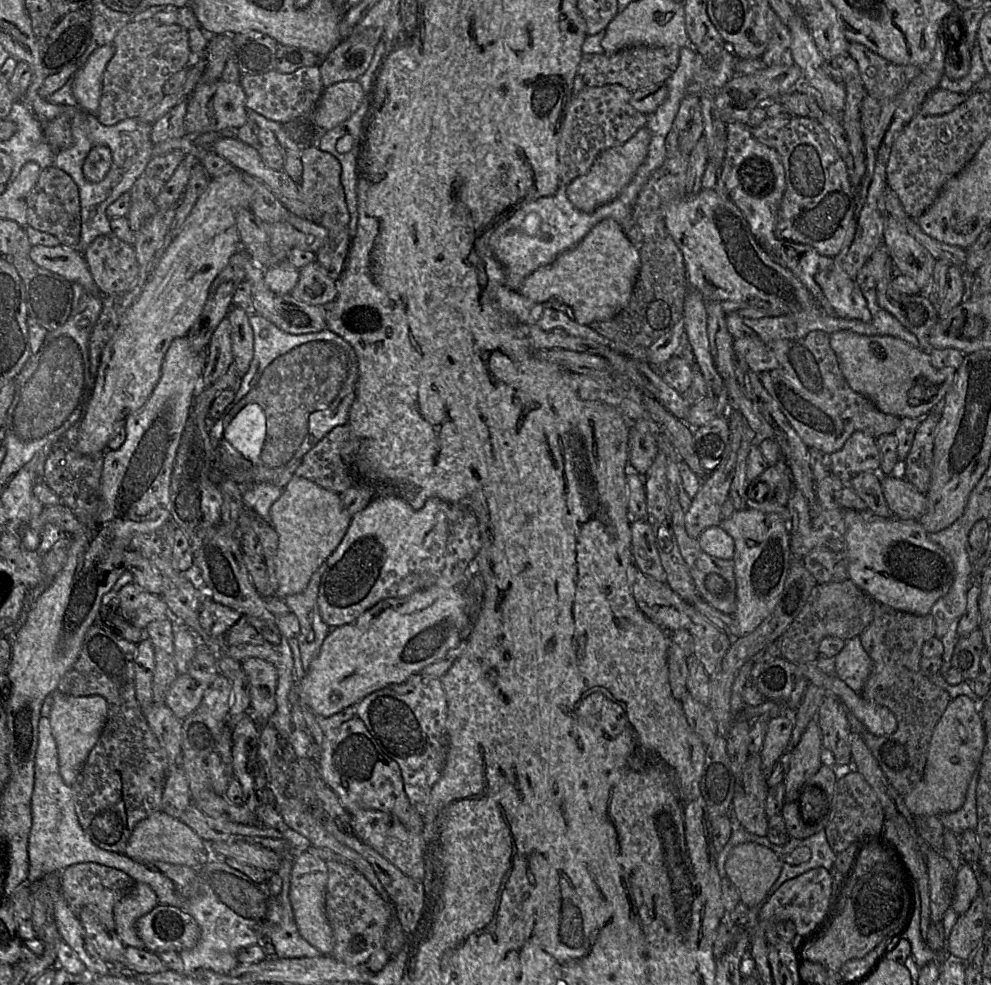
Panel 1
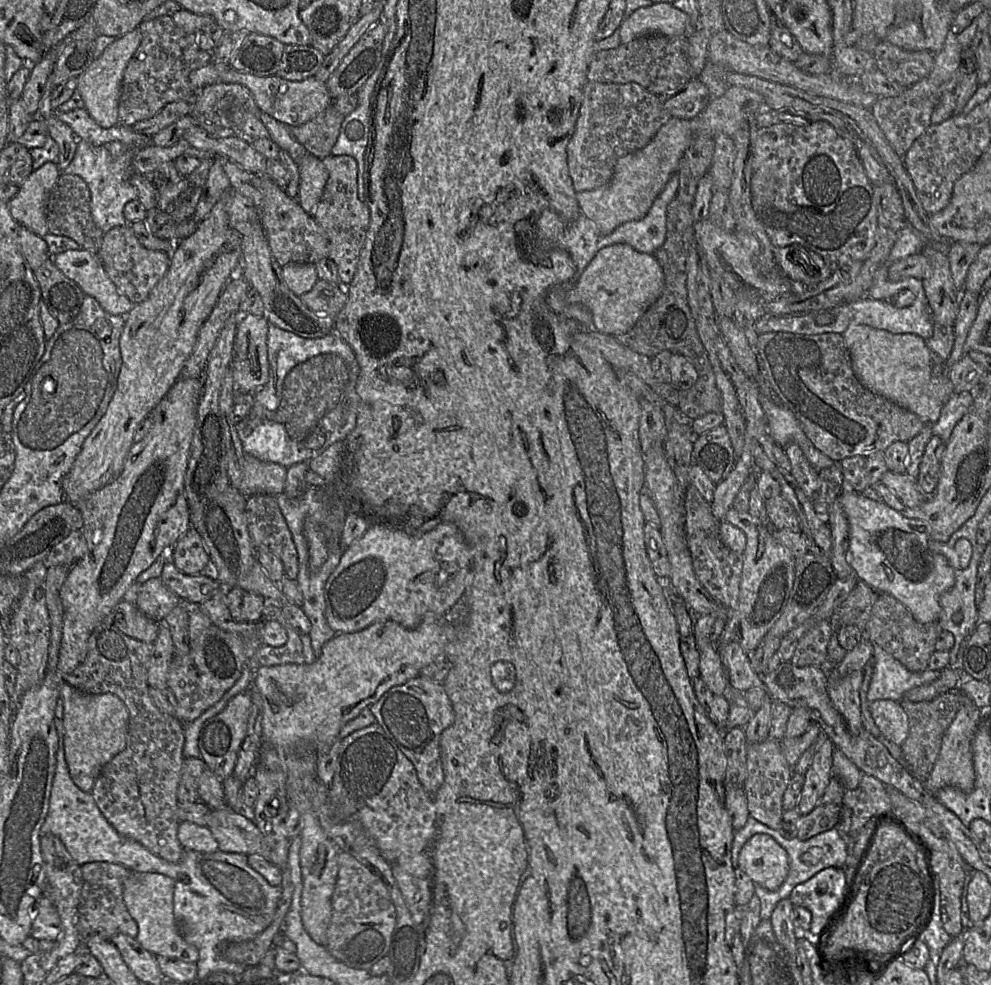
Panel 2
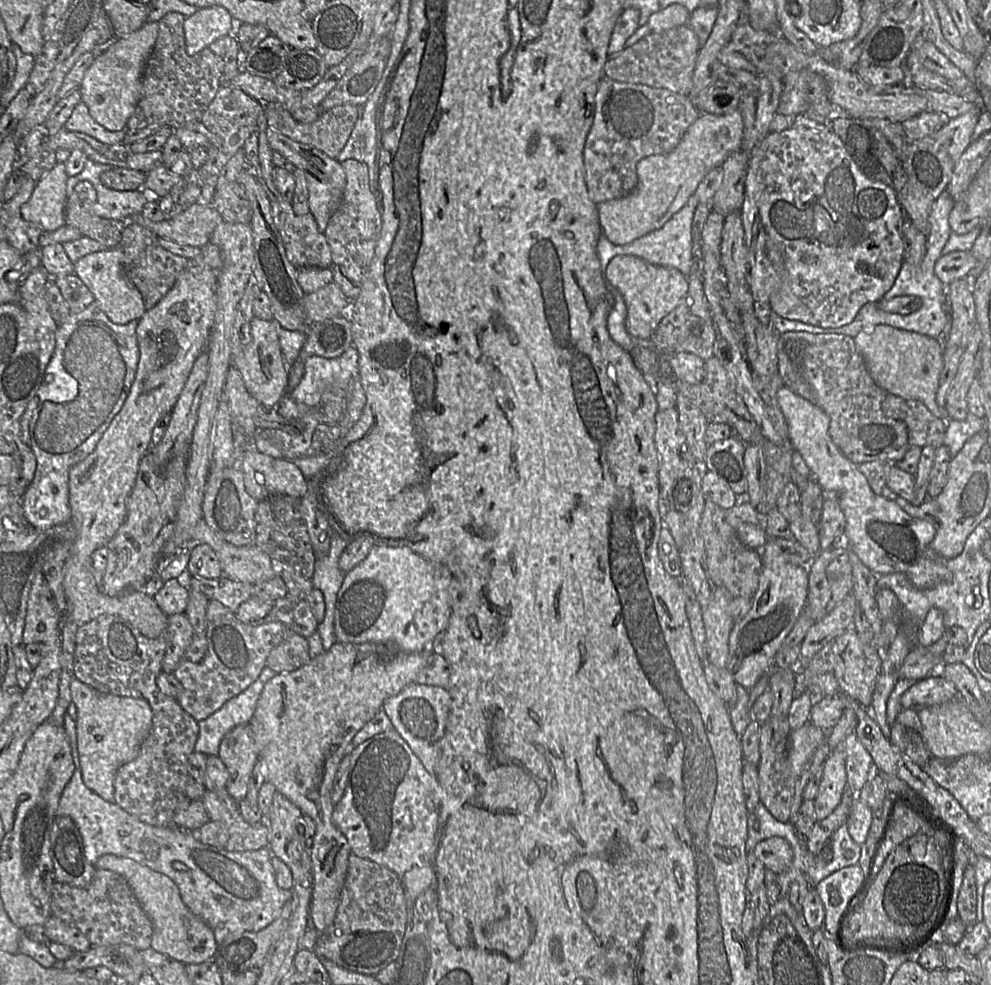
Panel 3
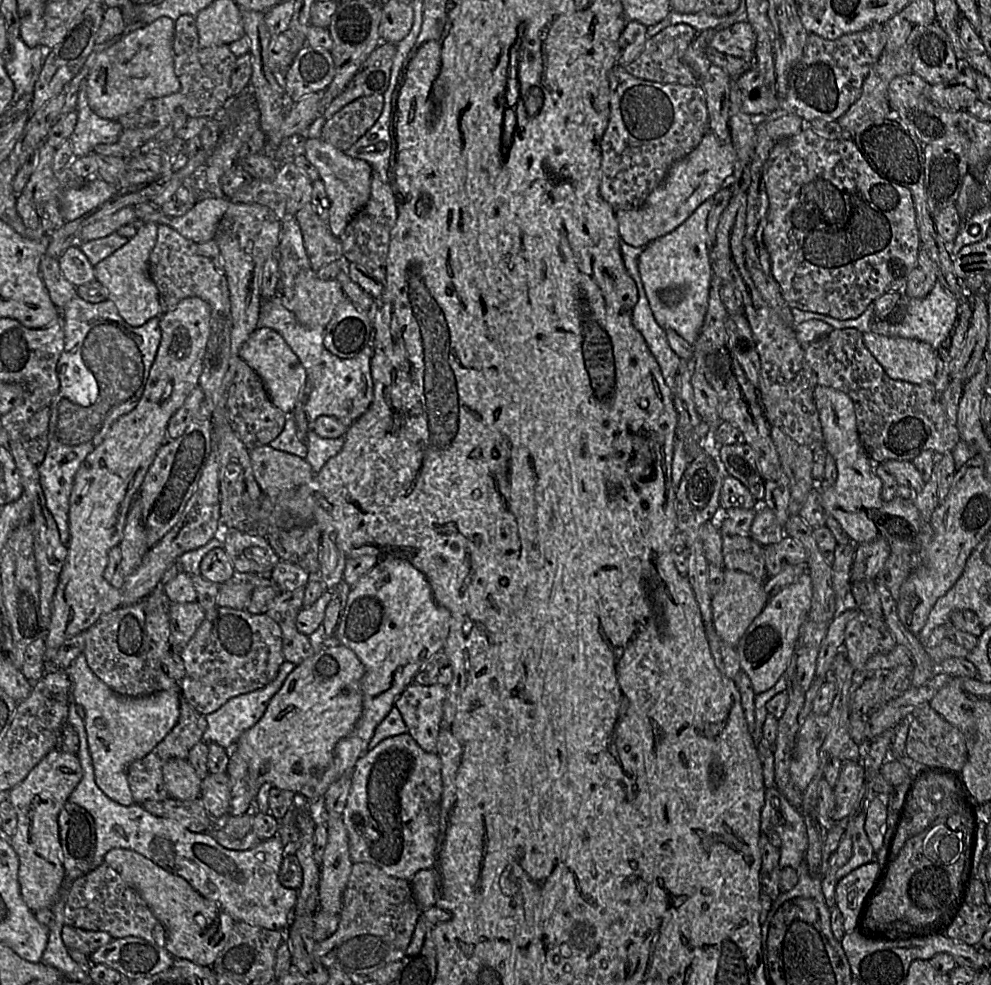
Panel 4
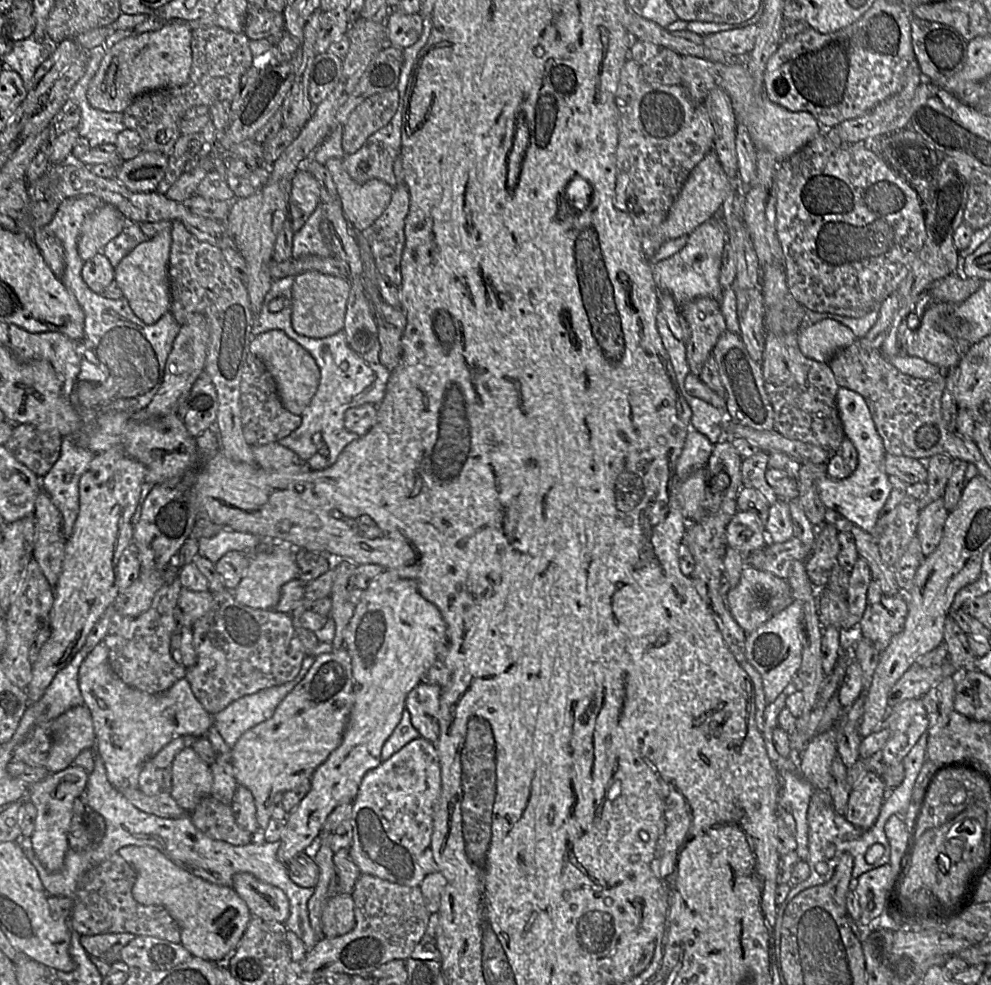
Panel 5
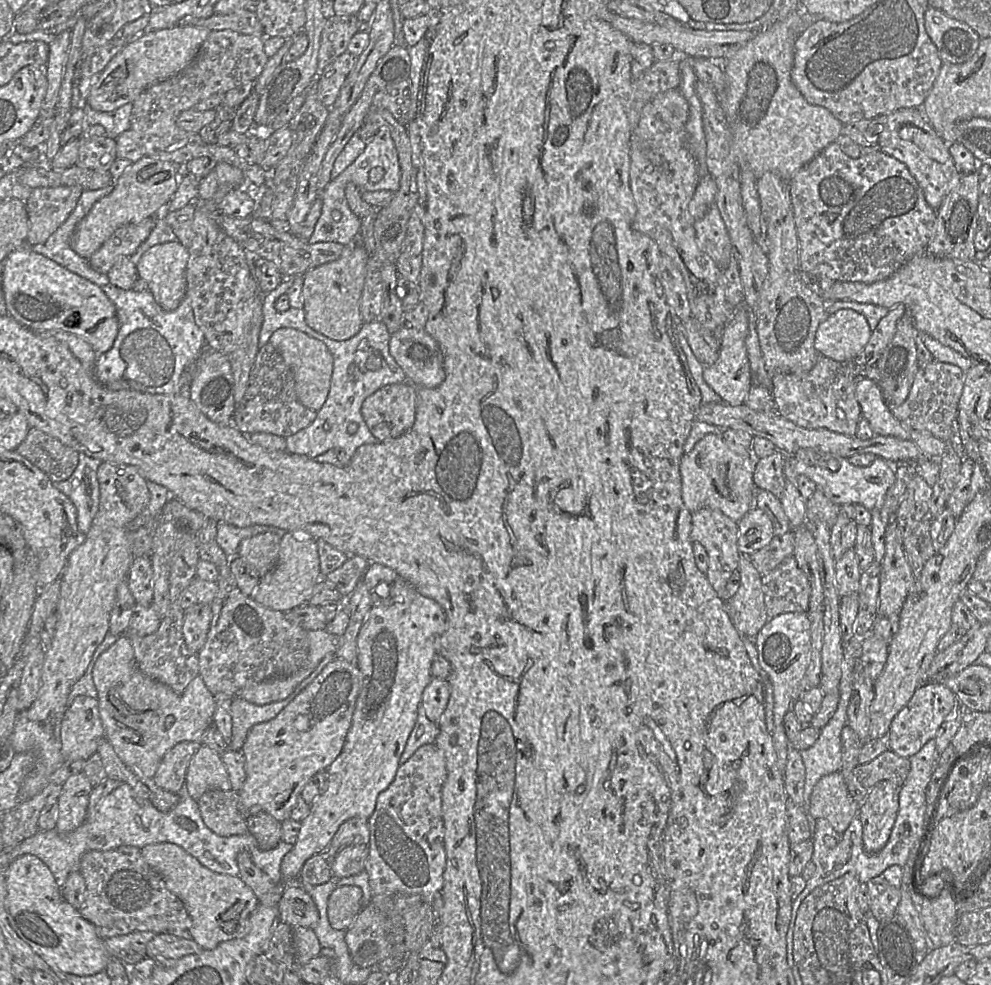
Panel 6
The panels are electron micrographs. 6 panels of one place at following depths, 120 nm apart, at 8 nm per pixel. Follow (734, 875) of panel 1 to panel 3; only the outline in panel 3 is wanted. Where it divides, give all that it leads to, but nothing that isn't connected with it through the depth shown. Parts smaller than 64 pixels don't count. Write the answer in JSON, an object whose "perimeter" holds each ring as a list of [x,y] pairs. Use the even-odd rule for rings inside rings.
{"perimeter":[[[772,836],[761,840],[755,845],[753,852],[766,870],[777,875],[786,872],[792,865],[793,851],[782,837]]]}

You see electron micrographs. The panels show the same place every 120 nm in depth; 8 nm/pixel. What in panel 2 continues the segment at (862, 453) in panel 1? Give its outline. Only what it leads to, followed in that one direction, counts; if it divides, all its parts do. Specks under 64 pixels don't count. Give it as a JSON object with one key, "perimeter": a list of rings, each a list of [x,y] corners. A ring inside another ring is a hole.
{"perimeter":[[[882,451],[848,457],[836,463],[841,469],[845,488],[857,492],[880,482],[887,471]]]}

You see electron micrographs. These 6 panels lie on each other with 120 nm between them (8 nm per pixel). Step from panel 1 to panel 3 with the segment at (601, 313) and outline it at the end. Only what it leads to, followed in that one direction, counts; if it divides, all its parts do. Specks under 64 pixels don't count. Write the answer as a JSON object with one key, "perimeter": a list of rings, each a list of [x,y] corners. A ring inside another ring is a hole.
{"perimeter":[[[617,255],[613,257],[603,270],[606,281],[623,297],[627,314],[625,327],[634,338],[648,340],[661,320],[675,309],[688,291],[687,275],[676,268],[653,265],[639,257],[632,255]]]}

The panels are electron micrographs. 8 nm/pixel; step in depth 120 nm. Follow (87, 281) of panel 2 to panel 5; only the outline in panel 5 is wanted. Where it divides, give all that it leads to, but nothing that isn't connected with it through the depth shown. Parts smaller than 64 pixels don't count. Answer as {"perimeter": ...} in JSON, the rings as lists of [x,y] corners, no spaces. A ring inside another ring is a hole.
{"perimeter":[[[162,231],[136,246],[115,267],[114,282],[134,314],[145,324],[157,322],[170,309],[171,296],[168,281],[170,248],[170,232]]]}

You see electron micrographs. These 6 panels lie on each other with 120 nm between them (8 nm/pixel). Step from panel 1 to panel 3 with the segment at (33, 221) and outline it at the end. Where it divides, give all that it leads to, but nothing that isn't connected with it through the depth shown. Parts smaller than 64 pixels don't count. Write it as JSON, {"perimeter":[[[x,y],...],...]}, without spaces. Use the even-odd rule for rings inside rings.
{"perimeter":[[[90,182],[77,183],[73,193],[67,197],[65,225],[77,228],[84,237],[96,240],[107,248],[117,247],[128,222],[92,214],[90,210],[96,198],[96,190]]]}

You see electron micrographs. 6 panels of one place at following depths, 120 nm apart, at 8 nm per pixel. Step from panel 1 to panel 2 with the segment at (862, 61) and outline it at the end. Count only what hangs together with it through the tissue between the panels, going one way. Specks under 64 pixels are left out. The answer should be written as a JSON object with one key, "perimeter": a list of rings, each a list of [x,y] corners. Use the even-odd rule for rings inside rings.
{"perimeter":[[[880,42],[871,55],[878,71],[906,88],[928,76],[934,65],[934,54],[927,50],[903,50],[887,42]]]}

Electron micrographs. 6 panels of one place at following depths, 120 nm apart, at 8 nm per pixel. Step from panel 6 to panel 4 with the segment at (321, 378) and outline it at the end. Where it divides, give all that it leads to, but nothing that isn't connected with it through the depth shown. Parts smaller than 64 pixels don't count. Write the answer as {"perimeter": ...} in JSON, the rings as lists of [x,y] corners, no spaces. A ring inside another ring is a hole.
{"perimeter":[[[271,328],[254,330],[241,348],[240,359],[259,375],[272,403],[285,415],[290,415],[305,385],[307,372],[283,337]]]}

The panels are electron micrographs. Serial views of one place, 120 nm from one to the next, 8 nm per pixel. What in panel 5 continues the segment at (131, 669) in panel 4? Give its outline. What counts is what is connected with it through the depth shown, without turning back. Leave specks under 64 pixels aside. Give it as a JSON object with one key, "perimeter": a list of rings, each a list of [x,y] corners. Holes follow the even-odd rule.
{"perimeter":[[[170,565],[165,570],[165,583],[143,614],[134,618],[123,617],[115,609],[109,631],[102,642],[109,649],[109,663],[114,673],[128,686],[151,694],[168,690],[184,679],[188,671],[174,659],[171,650],[172,636],[178,627],[174,609],[183,589],[178,577],[179,570],[177,565]]]}

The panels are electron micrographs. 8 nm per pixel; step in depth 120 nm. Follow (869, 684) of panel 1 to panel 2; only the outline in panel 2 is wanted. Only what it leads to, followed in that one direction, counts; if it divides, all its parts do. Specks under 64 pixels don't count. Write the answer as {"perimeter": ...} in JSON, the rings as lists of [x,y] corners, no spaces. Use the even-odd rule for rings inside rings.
{"perimeter":[[[878,594],[870,619],[864,629],[864,636],[865,639],[892,655],[908,670],[922,672],[927,669],[929,659],[936,651],[935,643],[941,631],[938,621],[920,623],[899,600],[888,594]],[[948,692],[930,701],[912,702],[902,698],[899,704],[906,712],[909,721],[908,737],[900,745],[902,761],[915,778],[924,781],[937,760],[942,737],[954,720],[958,710],[965,704],[974,703],[962,693]]]}

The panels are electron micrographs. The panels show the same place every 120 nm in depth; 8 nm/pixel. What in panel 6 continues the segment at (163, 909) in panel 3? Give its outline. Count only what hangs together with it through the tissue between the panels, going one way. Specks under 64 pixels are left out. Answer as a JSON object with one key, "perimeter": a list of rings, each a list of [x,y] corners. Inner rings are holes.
{"perimeter":[[[173,843],[149,844],[140,848],[140,852],[146,863],[162,877],[166,887],[183,902],[192,919],[191,938],[203,950],[214,949],[222,942],[240,938],[247,933],[250,927],[250,917],[259,904],[259,900],[238,875],[232,876],[213,872],[183,848]]]}

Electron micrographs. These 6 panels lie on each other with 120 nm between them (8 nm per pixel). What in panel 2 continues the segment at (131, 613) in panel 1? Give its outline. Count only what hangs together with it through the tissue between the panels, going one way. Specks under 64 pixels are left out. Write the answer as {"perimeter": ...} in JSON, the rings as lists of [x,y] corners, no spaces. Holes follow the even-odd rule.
{"perimeter":[[[159,578],[149,579],[141,584],[135,601],[136,607],[155,621],[162,621],[180,603],[181,599]]]}

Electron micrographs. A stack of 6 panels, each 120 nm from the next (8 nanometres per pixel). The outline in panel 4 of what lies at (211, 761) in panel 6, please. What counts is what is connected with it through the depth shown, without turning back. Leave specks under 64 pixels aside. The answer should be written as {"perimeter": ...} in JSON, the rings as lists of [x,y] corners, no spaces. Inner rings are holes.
{"perimeter":[[[170,759],[163,767],[163,778],[171,798],[194,800],[201,797],[202,780],[188,759]]]}

